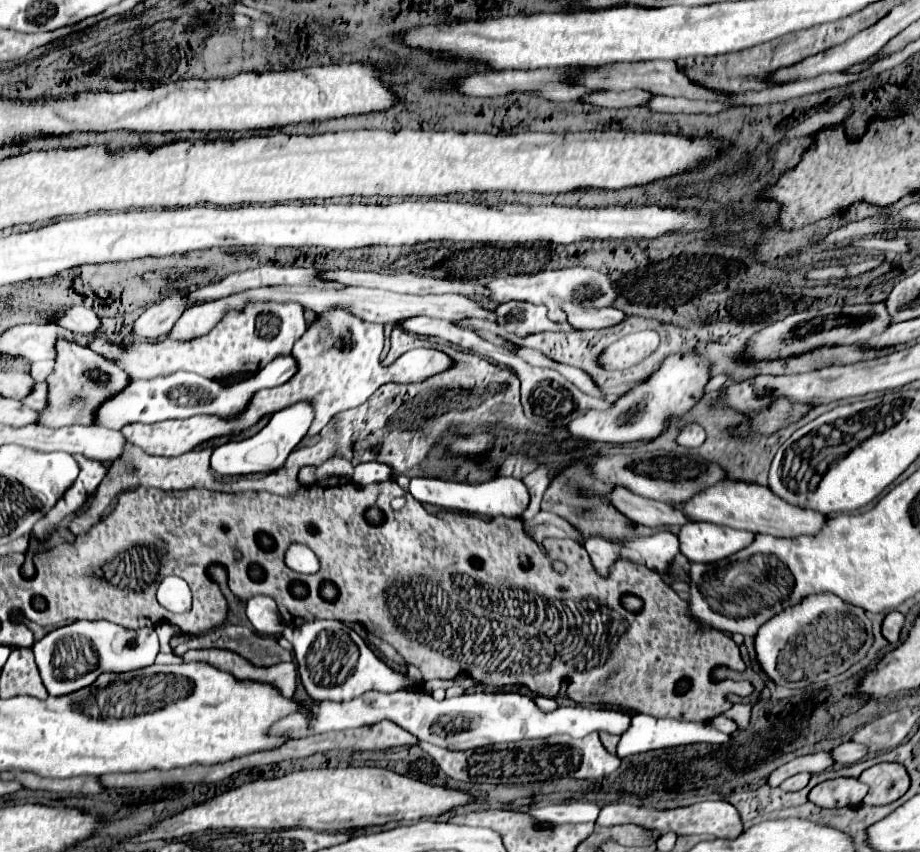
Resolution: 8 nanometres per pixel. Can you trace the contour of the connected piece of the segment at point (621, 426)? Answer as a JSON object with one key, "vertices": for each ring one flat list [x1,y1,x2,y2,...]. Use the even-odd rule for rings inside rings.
{"vertices":[[673,354,667,356,659,370,645,382,623,394,609,410,597,412,589,410,581,418,575,418,569,424,569,432,595,440,595,442,611,442,611,444,623,444,623,442,635,442,635,440,653,440,661,436,665,420,671,420,673,416,685,414,703,394,703,386,709,382,709,362,697,358,695,354],[617,438,631,438,631,440,617,440]]}

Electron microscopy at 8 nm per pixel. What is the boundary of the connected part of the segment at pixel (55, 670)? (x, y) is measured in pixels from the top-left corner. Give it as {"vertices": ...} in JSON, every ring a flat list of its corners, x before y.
{"vertices":[[77,620,45,634,35,642,33,652,47,692,59,696,91,686,101,672,129,672,153,664,159,652,159,638,153,628,127,630,107,620]]}

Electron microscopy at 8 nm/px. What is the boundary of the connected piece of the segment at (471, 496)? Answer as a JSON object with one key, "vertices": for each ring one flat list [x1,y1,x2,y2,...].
{"vertices":[[513,476,493,478,483,484,451,482,451,480,441,480,441,478,411,478,409,490,421,504,435,504,439,508,461,510,461,512,469,512,469,514,487,516,487,518,495,518,495,516,519,518,531,500,527,486,519,478,513,478]]}

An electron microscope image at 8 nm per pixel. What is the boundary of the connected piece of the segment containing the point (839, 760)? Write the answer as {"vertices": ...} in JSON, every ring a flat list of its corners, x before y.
{"vertices":[[843,742,839,746,835,746,831,750,831,758,835,764,841,764,841,766,849,766,849,764,855,764,857,760,861,760,863,756,867,754,867,750,863,750,863,746,855,744,855,742]]}

